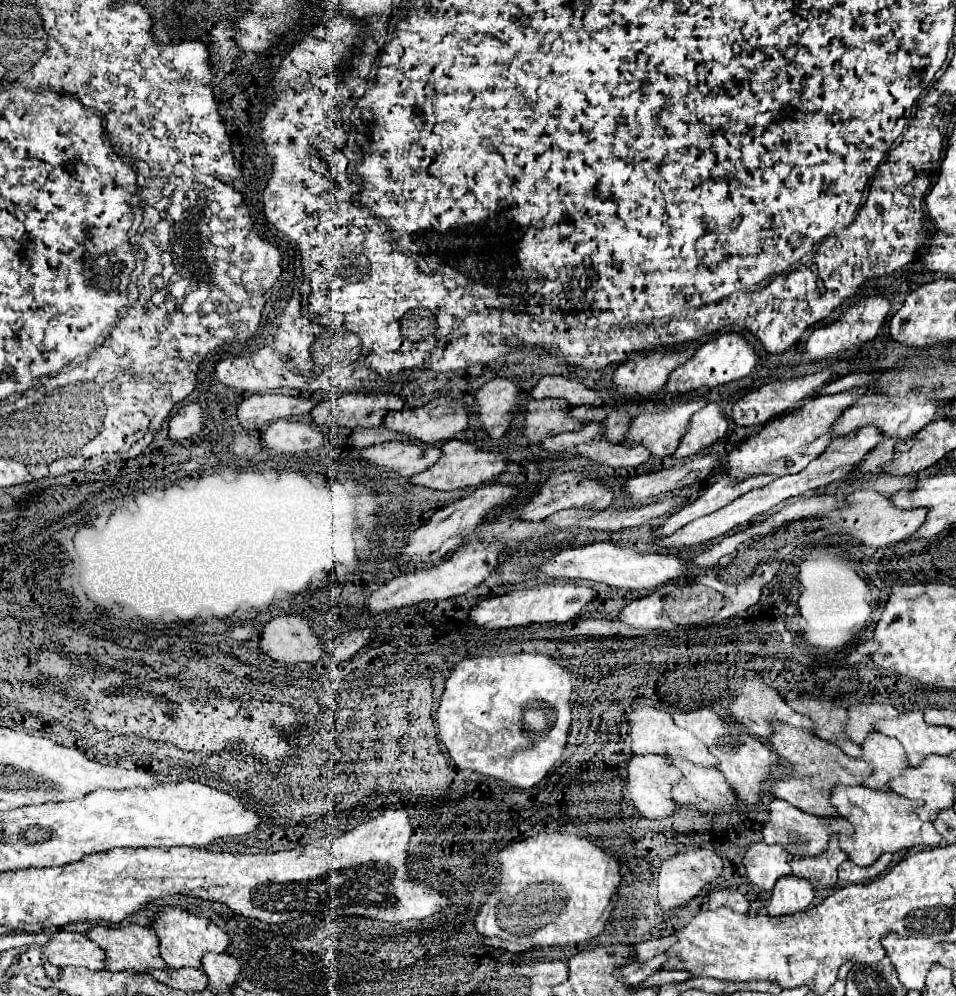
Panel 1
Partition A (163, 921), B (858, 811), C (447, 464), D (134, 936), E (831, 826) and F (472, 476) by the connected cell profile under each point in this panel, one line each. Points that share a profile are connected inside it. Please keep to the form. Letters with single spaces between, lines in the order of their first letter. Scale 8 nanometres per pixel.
A
B
C F
D
E

